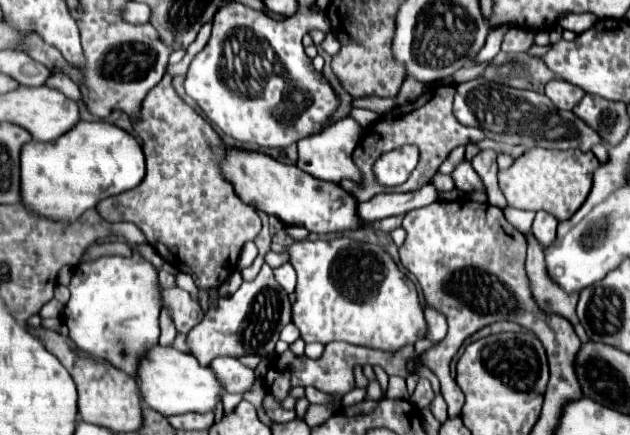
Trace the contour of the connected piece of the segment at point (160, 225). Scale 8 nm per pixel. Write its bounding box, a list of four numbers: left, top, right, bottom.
[98,74,260,290]

